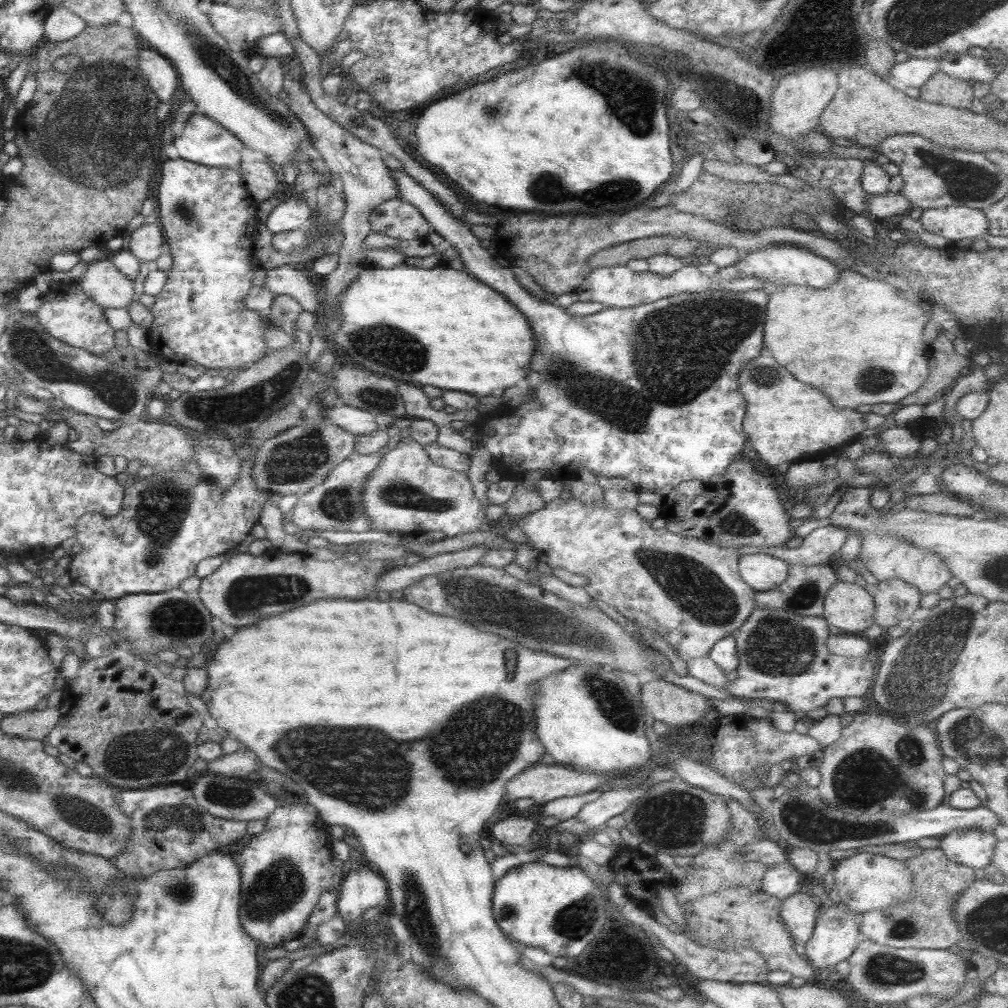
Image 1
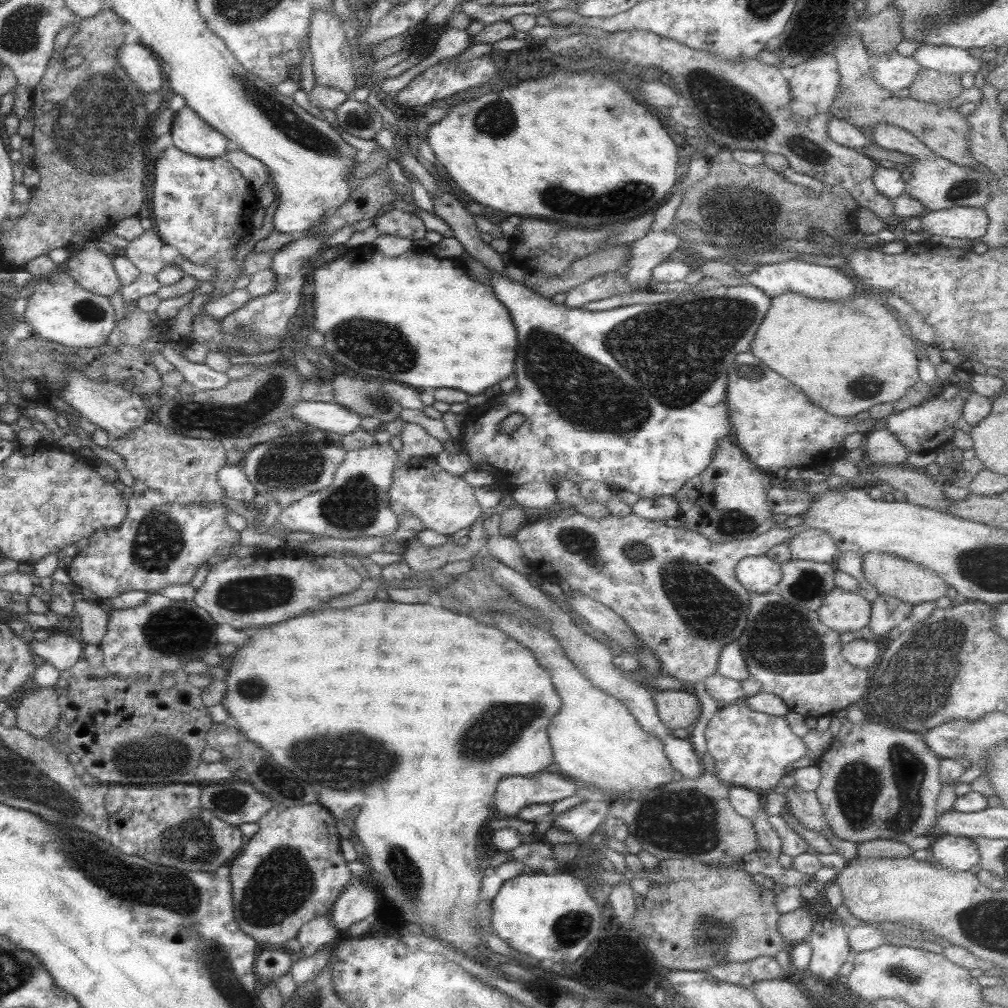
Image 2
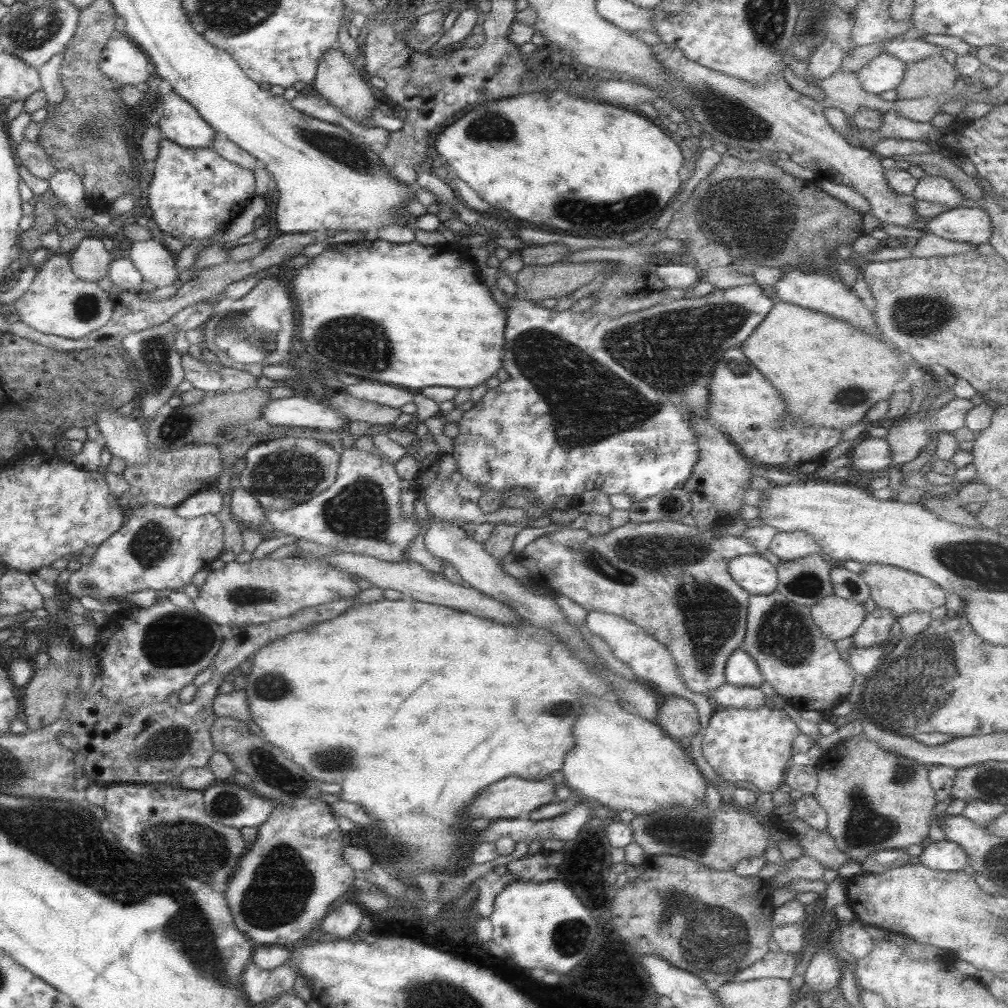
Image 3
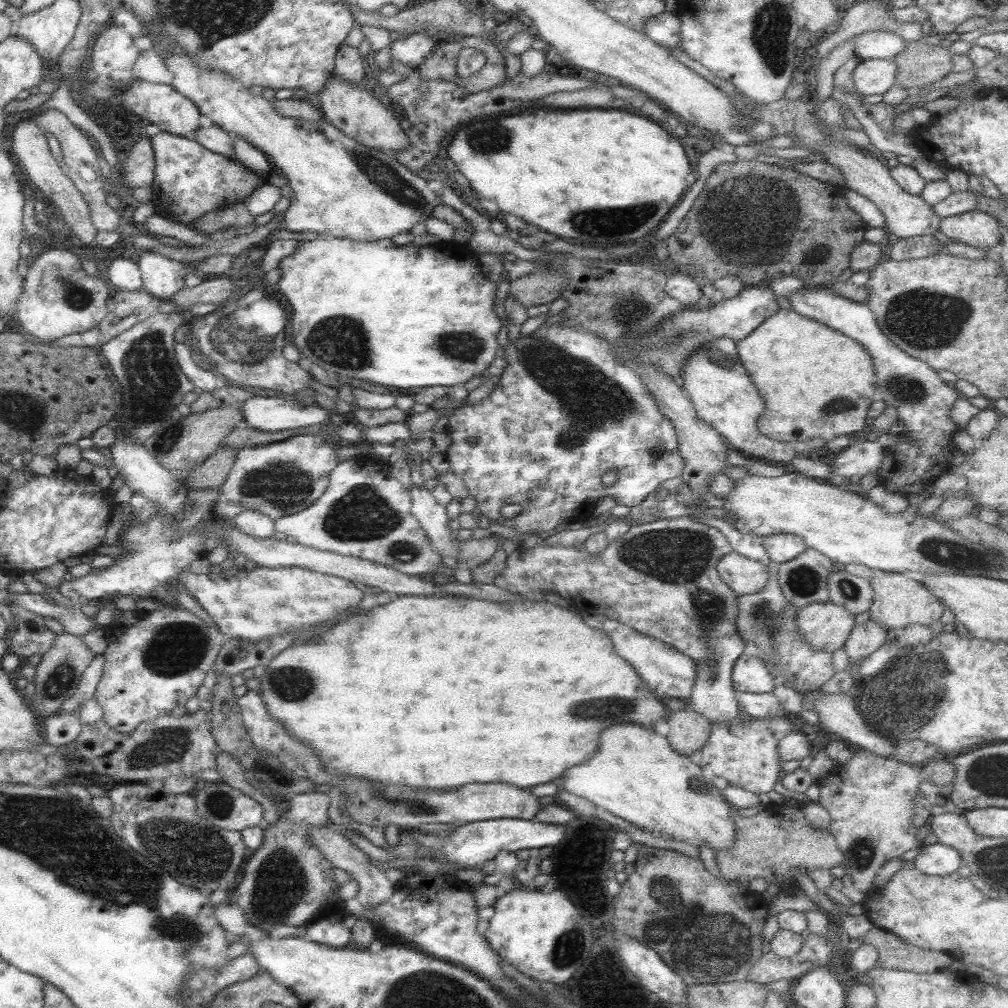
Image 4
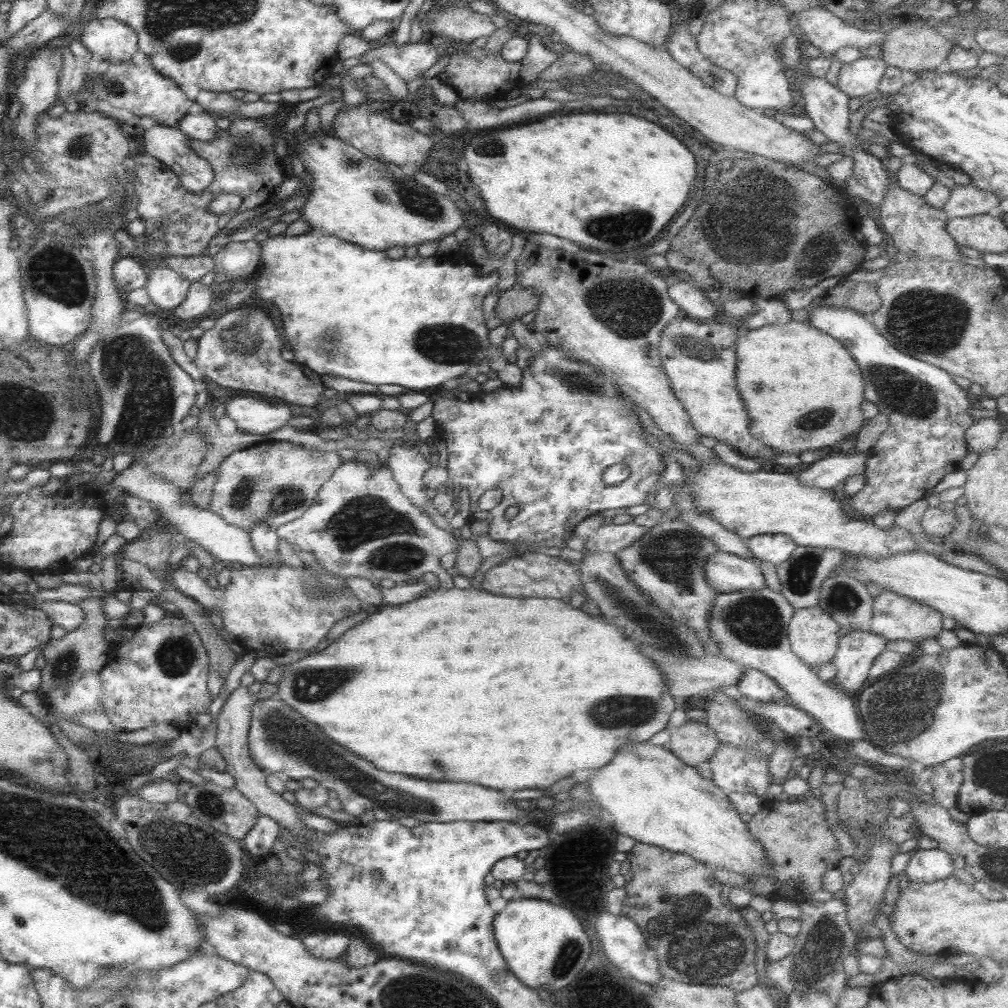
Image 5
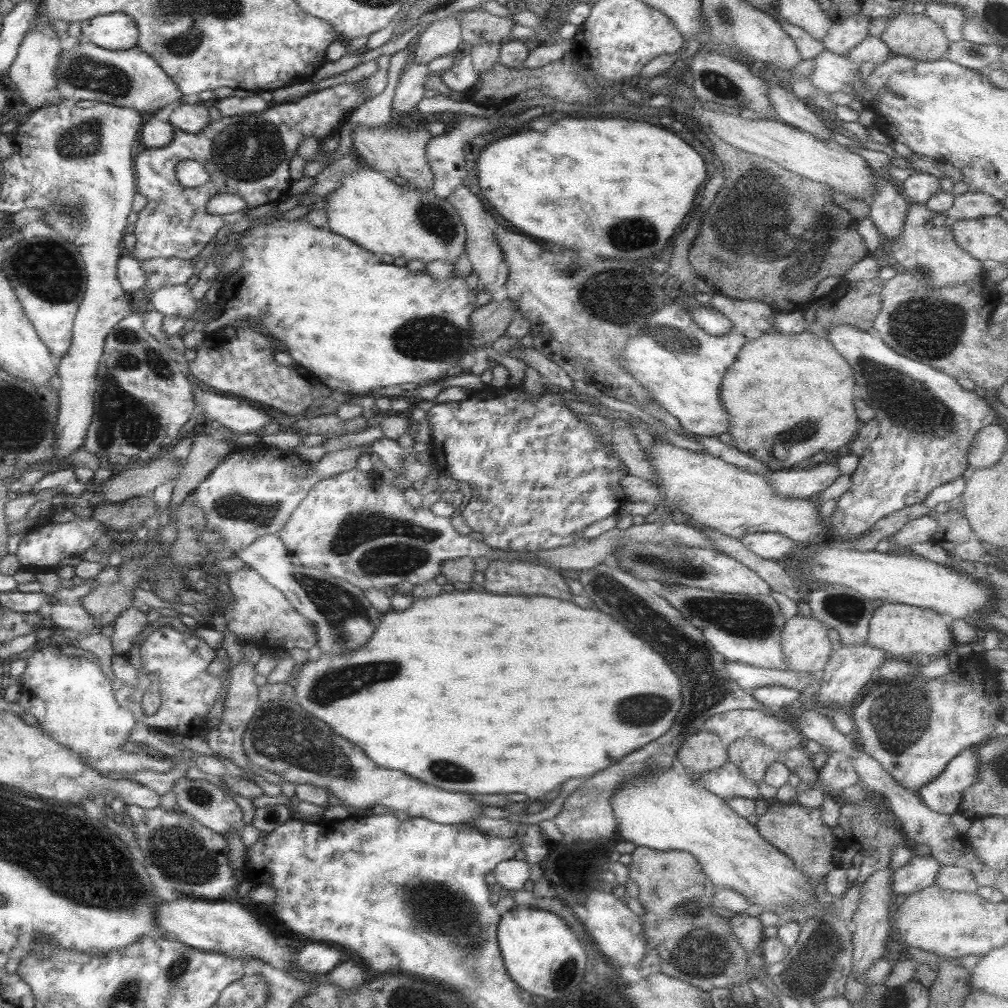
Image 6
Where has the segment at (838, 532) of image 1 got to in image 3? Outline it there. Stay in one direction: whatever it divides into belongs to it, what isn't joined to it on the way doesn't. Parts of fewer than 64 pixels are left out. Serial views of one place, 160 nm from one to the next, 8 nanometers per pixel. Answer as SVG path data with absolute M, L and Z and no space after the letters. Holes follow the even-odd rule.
M779 532L773 535L769 543L769 552L775 554L779 561L797 560L807 554L819 553L825 562L831 563L825 554L819 551L815 541L806 532Z

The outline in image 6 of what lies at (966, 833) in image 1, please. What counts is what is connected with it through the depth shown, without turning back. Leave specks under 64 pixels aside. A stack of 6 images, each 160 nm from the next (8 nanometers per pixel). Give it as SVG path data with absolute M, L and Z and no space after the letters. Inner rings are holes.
M912 856L901 868L890 874L890 894L907 896L934 884L940 864L931 857Z

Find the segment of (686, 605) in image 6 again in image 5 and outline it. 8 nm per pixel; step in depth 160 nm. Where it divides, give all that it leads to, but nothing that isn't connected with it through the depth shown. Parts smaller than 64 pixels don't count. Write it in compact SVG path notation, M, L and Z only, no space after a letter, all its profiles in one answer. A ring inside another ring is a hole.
M767 587L717 594L708 610L709 637L722 657L746 670L757 670L772 678L785 692L786 703L807 713L820 726L824 736L853 744L864 738L864 732L849 694L819 679L810 667L791 652L786 630L793 611L794 608L780 593Z

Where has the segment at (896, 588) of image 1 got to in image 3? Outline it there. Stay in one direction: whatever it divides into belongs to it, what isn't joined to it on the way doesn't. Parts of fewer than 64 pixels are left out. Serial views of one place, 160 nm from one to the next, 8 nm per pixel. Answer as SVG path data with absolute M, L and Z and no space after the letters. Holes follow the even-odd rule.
M876 608L867 613L857 631L851 636L852 648L877 647L887 637L895 622L896 619L893 617L893 613L889 613L889 610Z

